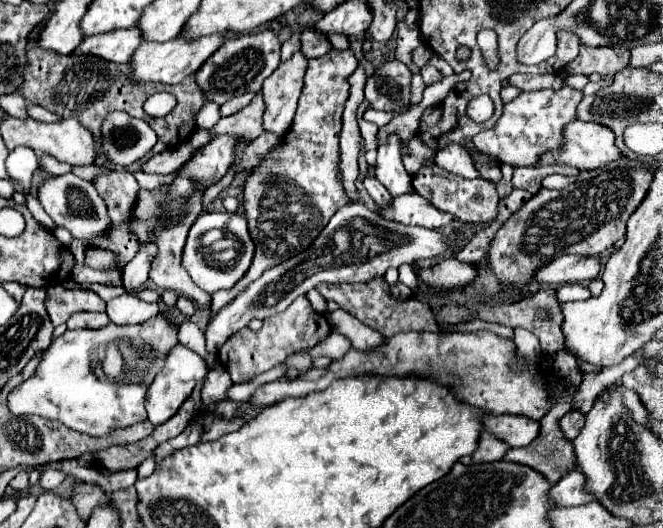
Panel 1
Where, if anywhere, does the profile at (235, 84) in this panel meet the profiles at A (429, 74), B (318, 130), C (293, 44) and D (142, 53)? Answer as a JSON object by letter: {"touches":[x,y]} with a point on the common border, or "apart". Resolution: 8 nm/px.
{"A":"apart","B":"apart","C":{"touches":[280,51]},"D":{"touches":[211,54]}}

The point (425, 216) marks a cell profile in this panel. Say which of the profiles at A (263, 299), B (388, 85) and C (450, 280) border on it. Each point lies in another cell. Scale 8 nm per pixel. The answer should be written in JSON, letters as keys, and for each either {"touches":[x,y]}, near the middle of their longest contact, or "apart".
{"A":{"touches":[405,223]},"B":"apart","C":"apart"}

